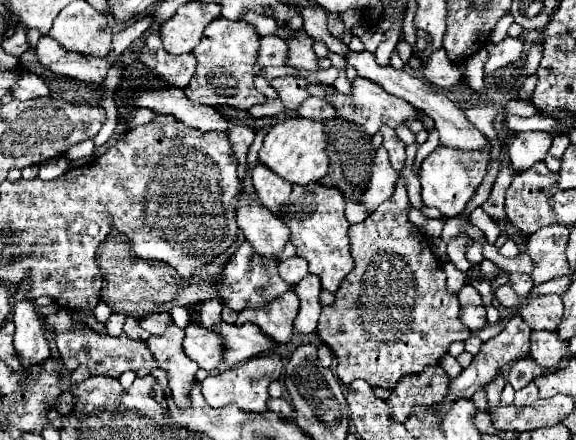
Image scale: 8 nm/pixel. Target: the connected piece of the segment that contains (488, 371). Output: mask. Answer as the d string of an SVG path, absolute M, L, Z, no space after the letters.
M511 317L511 319L507 321L505 329L503 329L499 335L495 335L493 339L489 339L487 343L483 343L479 355L473 357L473 363L471 363L457 379L453 379L453 381L449 383L449 391L447 391L445 399L443 399L441 403L433 405L433 409L429 409L429 411L439 411L443 405L453 403L455 399L471 399L471 395L473 395L475 391L483 389L483 387L495 377L495 373L497 373L499 367L503 367L505 363L517 361L517 359L521 359L521 357L527 355L527 351L529 351L529 337L531 337L529 325L525 325L525 321L523 321L521 317Z

